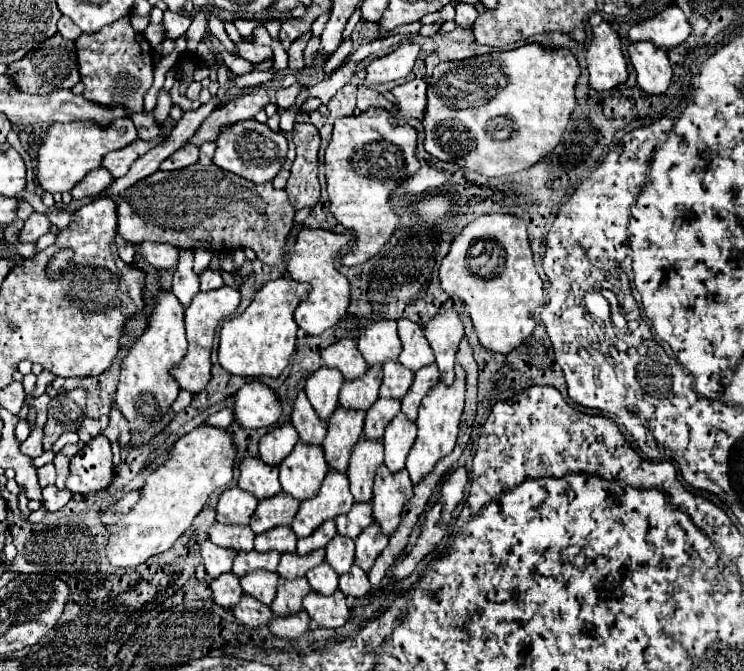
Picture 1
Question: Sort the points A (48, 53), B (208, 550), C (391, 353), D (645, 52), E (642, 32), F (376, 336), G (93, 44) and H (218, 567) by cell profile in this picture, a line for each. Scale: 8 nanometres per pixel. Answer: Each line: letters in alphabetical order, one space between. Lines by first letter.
A
B H
C F
D
E
G

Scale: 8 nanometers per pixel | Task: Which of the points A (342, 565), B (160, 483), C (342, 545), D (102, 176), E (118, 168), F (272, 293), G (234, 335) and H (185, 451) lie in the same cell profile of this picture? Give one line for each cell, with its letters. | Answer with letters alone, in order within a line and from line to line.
A C
B H
D
E
F G

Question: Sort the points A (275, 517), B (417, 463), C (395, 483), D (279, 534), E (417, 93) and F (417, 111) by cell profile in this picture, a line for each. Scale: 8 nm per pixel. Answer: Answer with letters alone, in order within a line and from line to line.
A
B
C
D
E F

